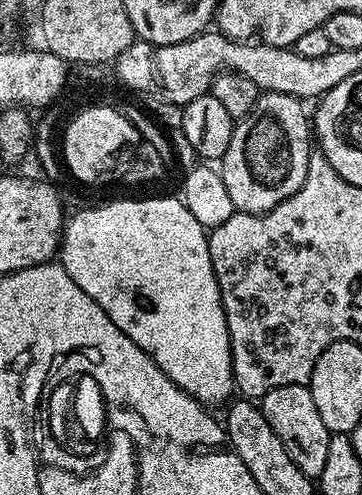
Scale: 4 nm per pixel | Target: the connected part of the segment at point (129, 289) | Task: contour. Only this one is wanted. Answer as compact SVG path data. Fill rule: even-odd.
M151 196L148 200L111 200L108 204L97 205L96 208L83 208L72 220L70 217L66 221L61 241L61 263L63 269L69 274L69 278L73 278L73 282L77 282L77 286L81 286L81 290L89 296L91 303L96 304L99 311L107 312L115 324L115 328L121 330L121 334L129 334L129 338L133 338L133 342L137 342L137 346L141 346L141 350L145 350L145 354L149 354L149 358L153 358L153 362L157 362L157 366L161 366L161 370L173 383L181 386L202 404L223 406L232 399L233 393L236 391L235 371L231 361L229 326L225 318L223 299L213 270L213 262L209 258L207 238L208 233L203 225L201 222L197 222L182 199L175 197L174 200L171 196Z

